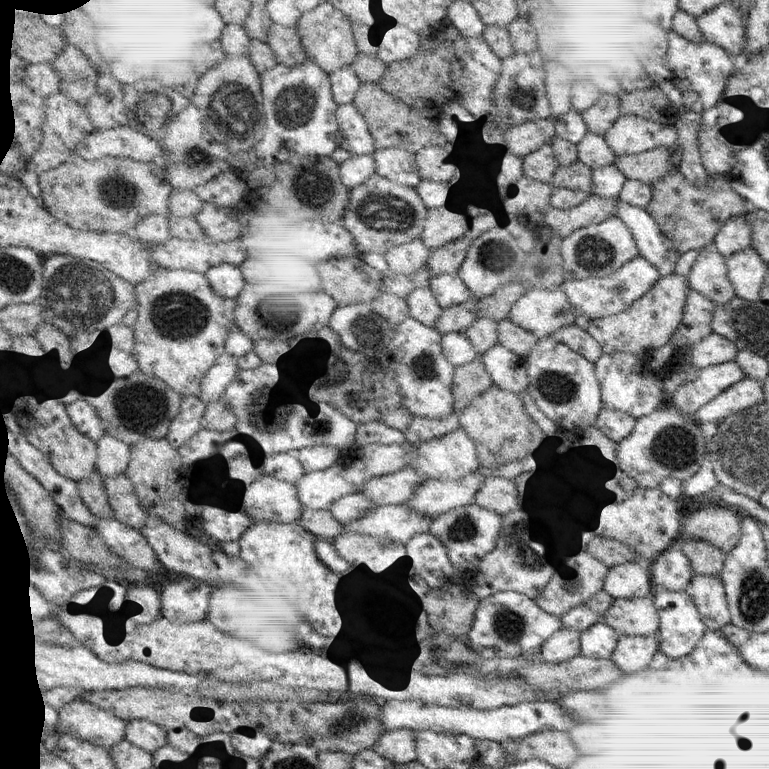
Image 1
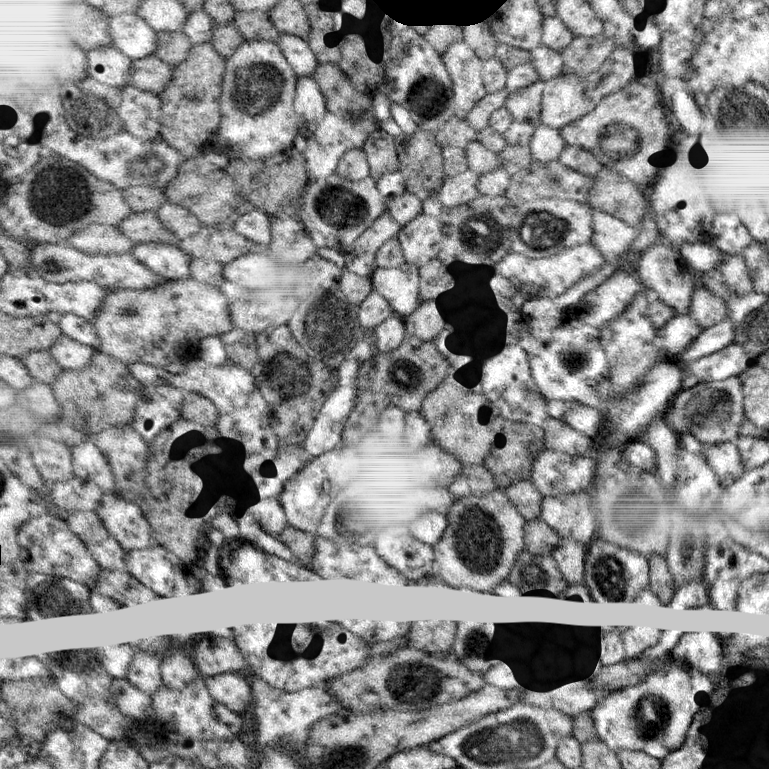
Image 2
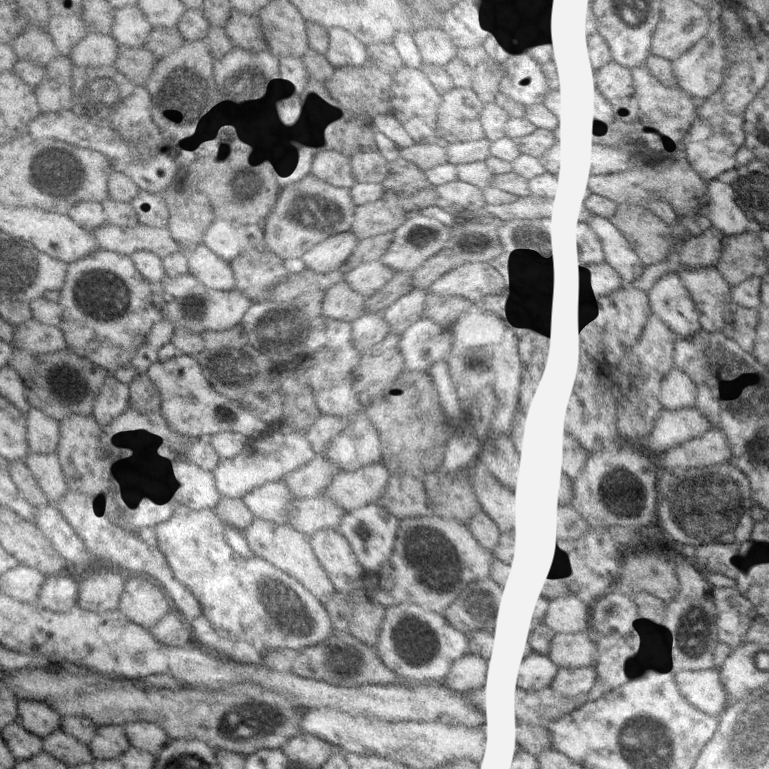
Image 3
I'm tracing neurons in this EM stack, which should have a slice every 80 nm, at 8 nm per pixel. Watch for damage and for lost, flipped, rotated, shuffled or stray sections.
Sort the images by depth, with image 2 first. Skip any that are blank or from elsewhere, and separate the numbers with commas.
2, 3, 1

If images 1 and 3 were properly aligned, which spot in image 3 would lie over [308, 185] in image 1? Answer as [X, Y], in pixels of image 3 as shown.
[241, 180]

